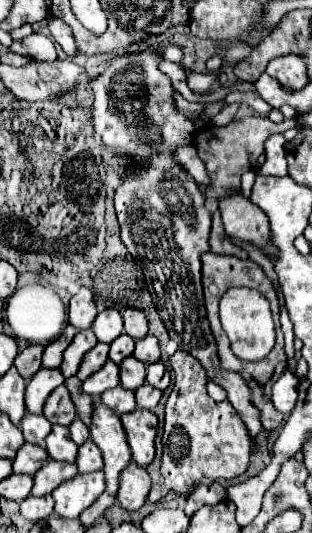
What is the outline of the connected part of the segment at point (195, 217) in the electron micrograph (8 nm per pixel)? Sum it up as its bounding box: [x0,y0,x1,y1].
[88,46,262,438]

